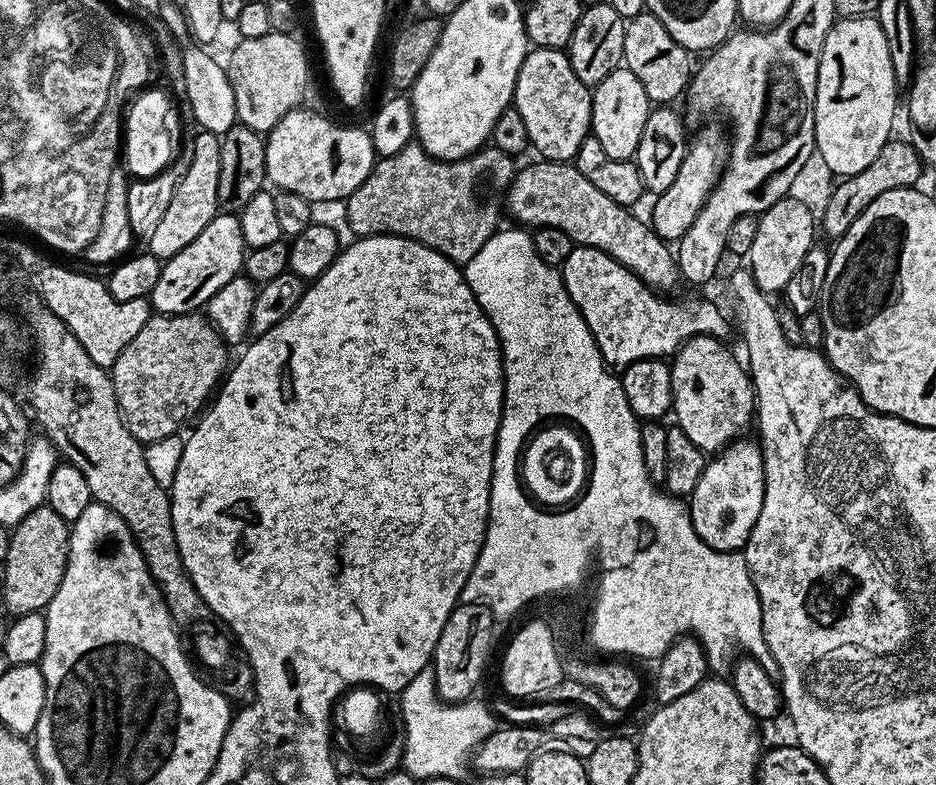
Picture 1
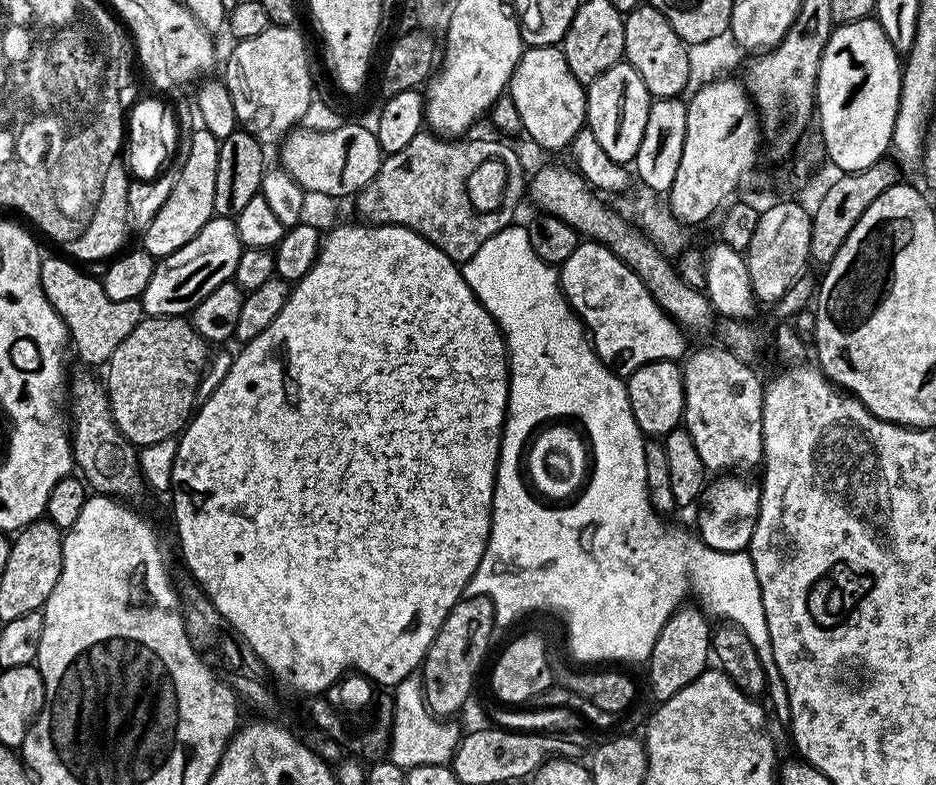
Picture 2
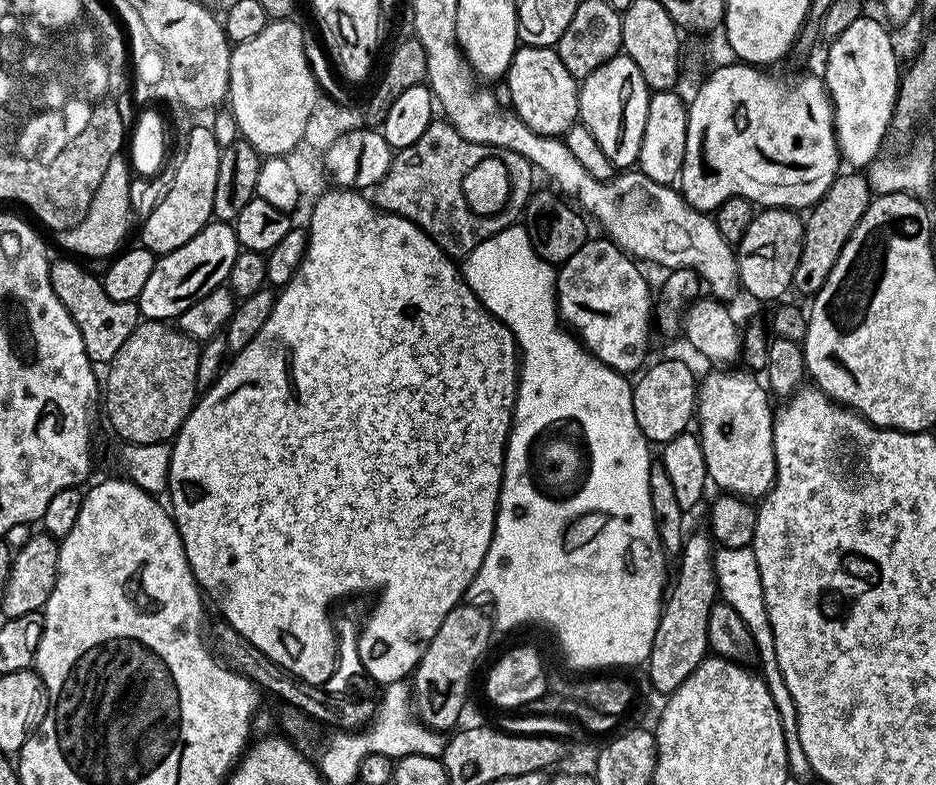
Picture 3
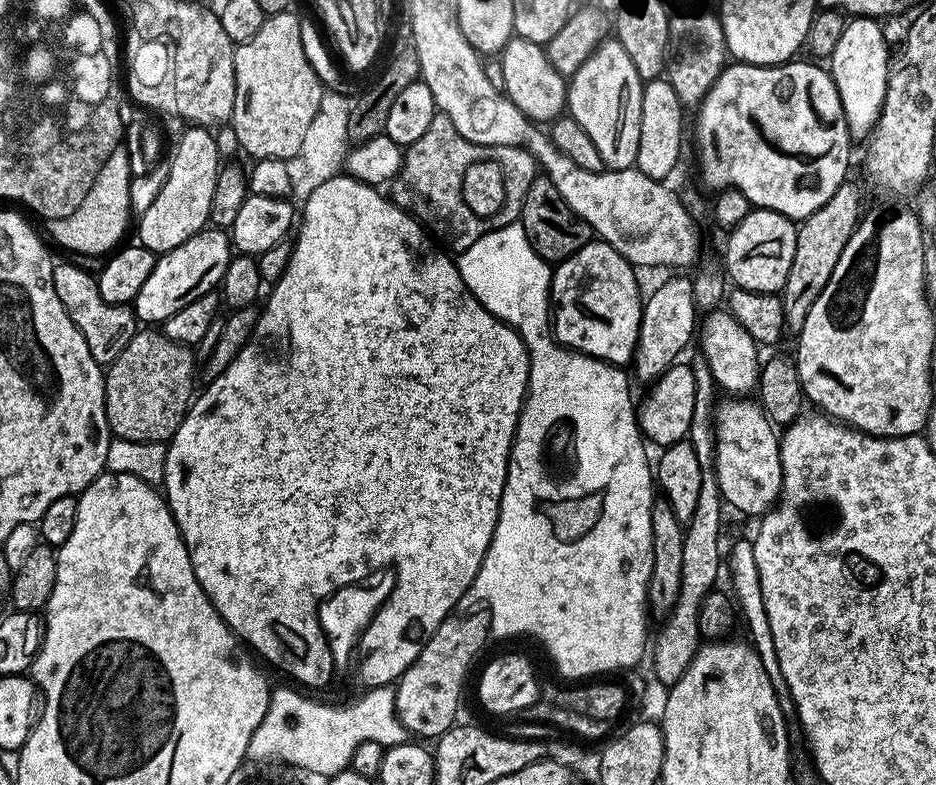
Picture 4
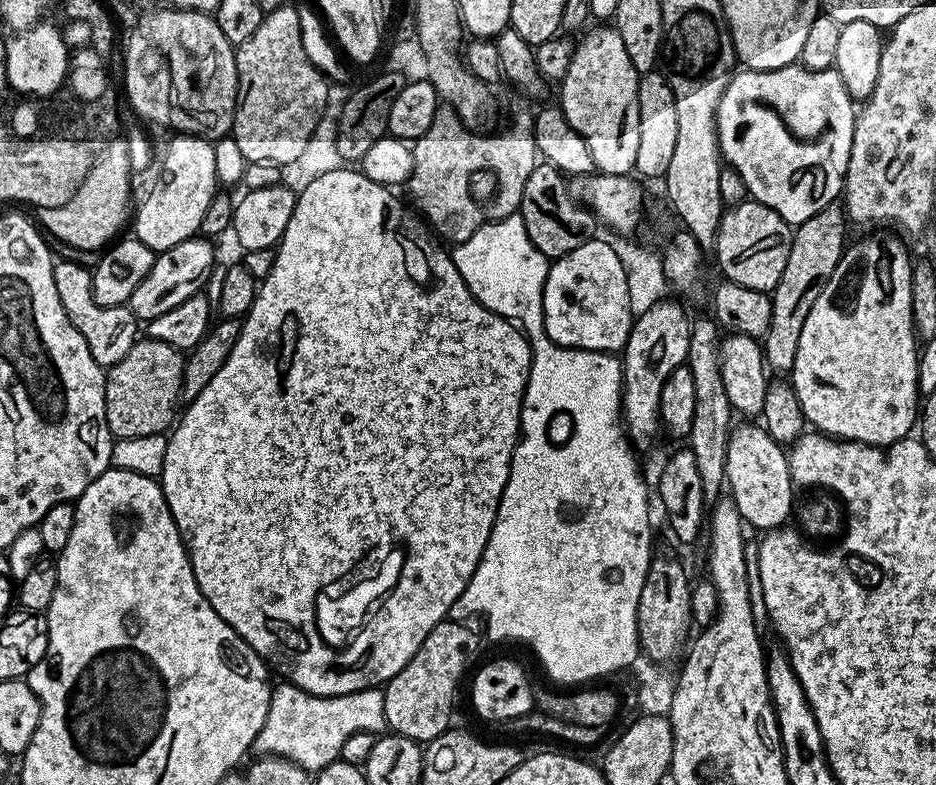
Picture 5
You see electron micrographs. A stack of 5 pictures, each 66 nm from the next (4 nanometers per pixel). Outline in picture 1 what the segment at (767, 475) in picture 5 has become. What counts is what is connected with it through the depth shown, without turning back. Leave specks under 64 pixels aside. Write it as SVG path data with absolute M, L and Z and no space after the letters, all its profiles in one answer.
M695 336L690 338L671 357L672 365L672 411L671 415L676 416L675 427L681 428L705 454L715 454L727 448L733 440L741 439L744 432L754 420L756 411L756 390L752 386L751 375L743 363L736 361L734 353L728 349L725 341L713 336Z

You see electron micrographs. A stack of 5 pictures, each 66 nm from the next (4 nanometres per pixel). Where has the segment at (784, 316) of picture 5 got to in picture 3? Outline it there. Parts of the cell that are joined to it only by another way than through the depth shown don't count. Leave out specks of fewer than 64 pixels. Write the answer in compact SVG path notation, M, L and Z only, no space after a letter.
M857 171L839 173L826 194L812 205L804 220L802 254L794 270L792 288L800 291L805 298L811 298L818 290L822 290L826 278L830 278L830 270L834 270L834 262L838 262L838 254L842 254L850 234L854 234L862 214L866 214L872 201L872 187L868 178L863 173L854 172Z

